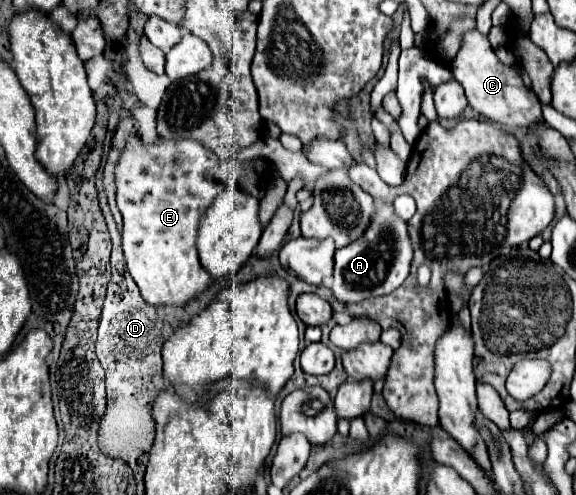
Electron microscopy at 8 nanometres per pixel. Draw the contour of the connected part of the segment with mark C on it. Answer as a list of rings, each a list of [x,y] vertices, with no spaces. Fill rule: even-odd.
[[[469,30],[463,34],[461,50],[453,58],[449,70],[451,70],[453,78],[463,84],[469,104],[479,114],[483,114],[487,120],[503,124],[511,130],[515,130],[515,128],[527,130],[531,124],[543,120],[537,96],[523,86],[519,74],[513,68],[499,62],[487,36],[483,36],[479,30]]]

